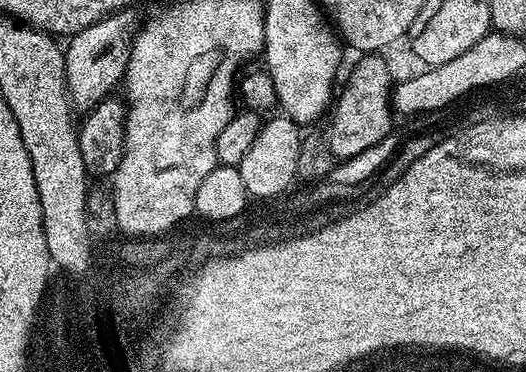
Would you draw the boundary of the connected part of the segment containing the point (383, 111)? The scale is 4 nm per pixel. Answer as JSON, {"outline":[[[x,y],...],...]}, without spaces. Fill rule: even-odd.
{"outline":[[[380,56],[361,58],[364,59],[349,72],[348,83],[342,88],[339,87],[338,97],[330,110],[332,123],[328,126],[328,150],[336,158],[355,160],[360,152],[373,148],[394,130],[394,111],[390,105],[394,81],[387,71],[387,64]]]}

